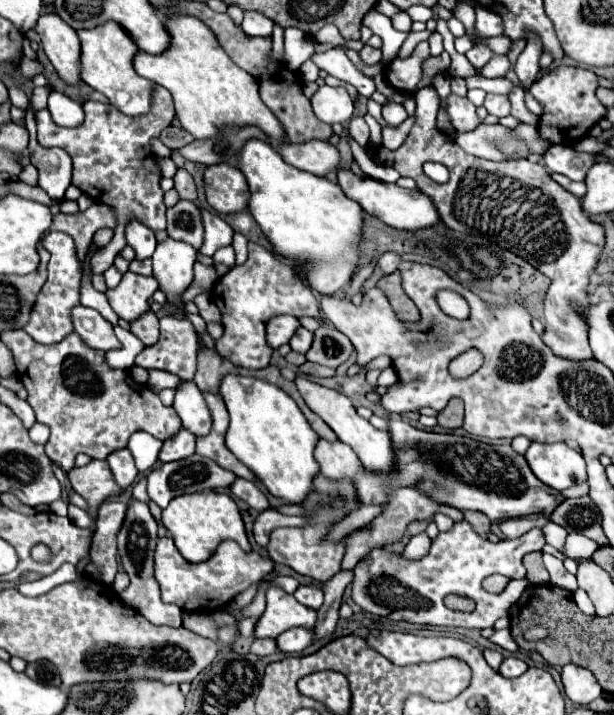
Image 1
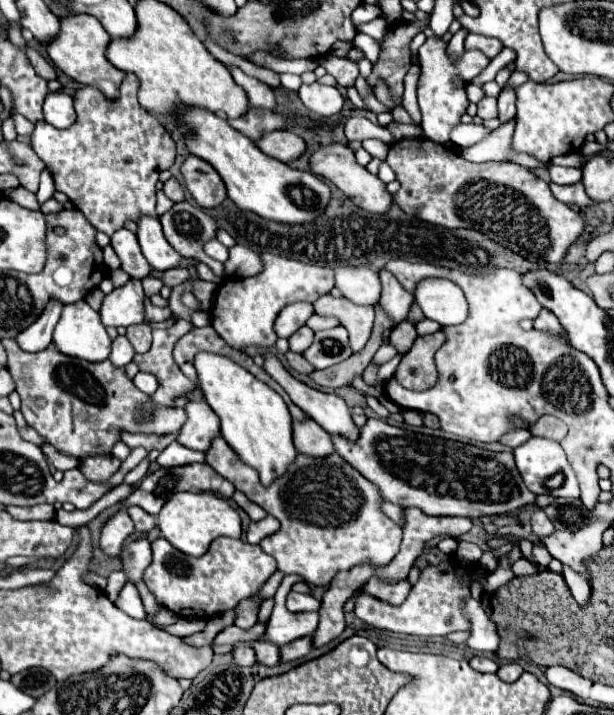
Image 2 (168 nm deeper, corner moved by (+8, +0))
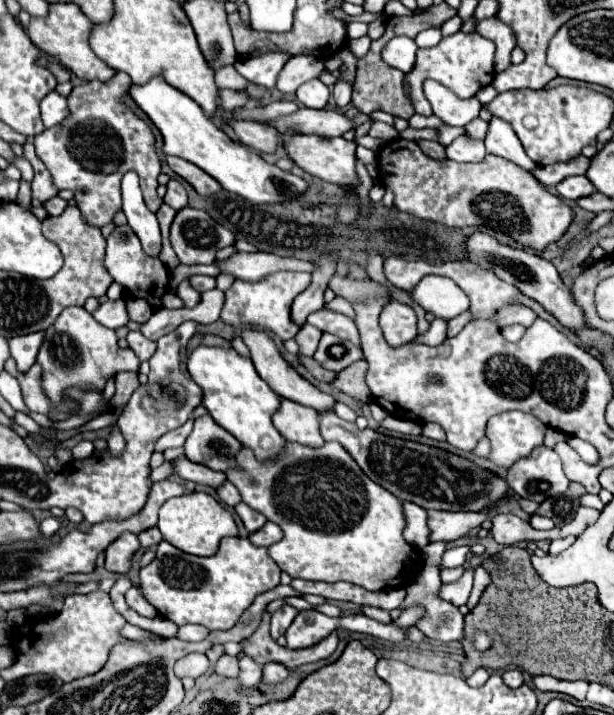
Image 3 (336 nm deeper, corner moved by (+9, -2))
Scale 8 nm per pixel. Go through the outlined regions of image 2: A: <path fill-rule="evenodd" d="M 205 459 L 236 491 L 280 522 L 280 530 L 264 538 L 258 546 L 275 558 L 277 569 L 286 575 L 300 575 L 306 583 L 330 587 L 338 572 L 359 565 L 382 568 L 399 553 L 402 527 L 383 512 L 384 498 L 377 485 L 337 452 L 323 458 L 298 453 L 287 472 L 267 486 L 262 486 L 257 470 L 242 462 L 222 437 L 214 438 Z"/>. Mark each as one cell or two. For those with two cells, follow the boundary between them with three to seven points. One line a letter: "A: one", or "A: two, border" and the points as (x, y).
A: one

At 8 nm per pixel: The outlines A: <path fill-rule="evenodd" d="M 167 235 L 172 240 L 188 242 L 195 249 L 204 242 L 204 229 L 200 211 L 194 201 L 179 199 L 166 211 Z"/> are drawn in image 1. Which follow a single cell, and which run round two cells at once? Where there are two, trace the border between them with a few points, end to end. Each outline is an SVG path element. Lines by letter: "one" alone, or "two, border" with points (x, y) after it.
A: one

